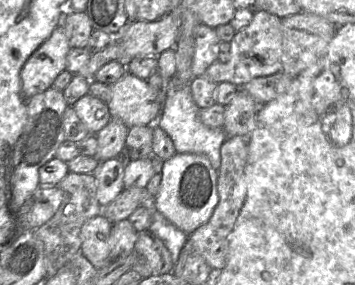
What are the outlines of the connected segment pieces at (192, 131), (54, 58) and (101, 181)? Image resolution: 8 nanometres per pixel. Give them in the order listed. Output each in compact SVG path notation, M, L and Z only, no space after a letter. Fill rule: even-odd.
M170 78L166 101L155 123L170 136L177 153L202 154L218 171L221 165L220 148L228 137L223 128L205 126L198 118L198 111L199 108L195 104L190 91L190 84L181 84L175 78Z
M57 26L21 69L22 94L26 100L52 87L56 77L66 69L70 49L63 26Z
M116 157L100 162L93 175L97 184L97 200L103 207L115 200L124 189L125 159Z

